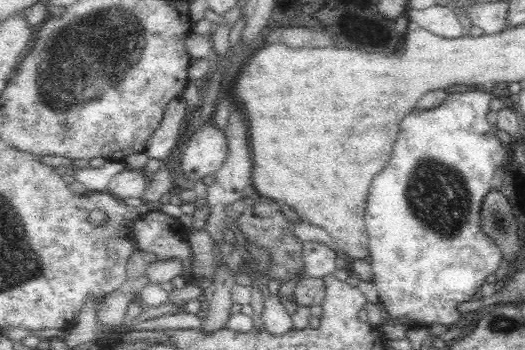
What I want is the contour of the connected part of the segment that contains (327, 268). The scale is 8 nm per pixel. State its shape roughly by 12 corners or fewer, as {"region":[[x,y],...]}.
{"region":[[324,243],[302,245],[305,277],[323,278],[337,267],[337,252]]}

